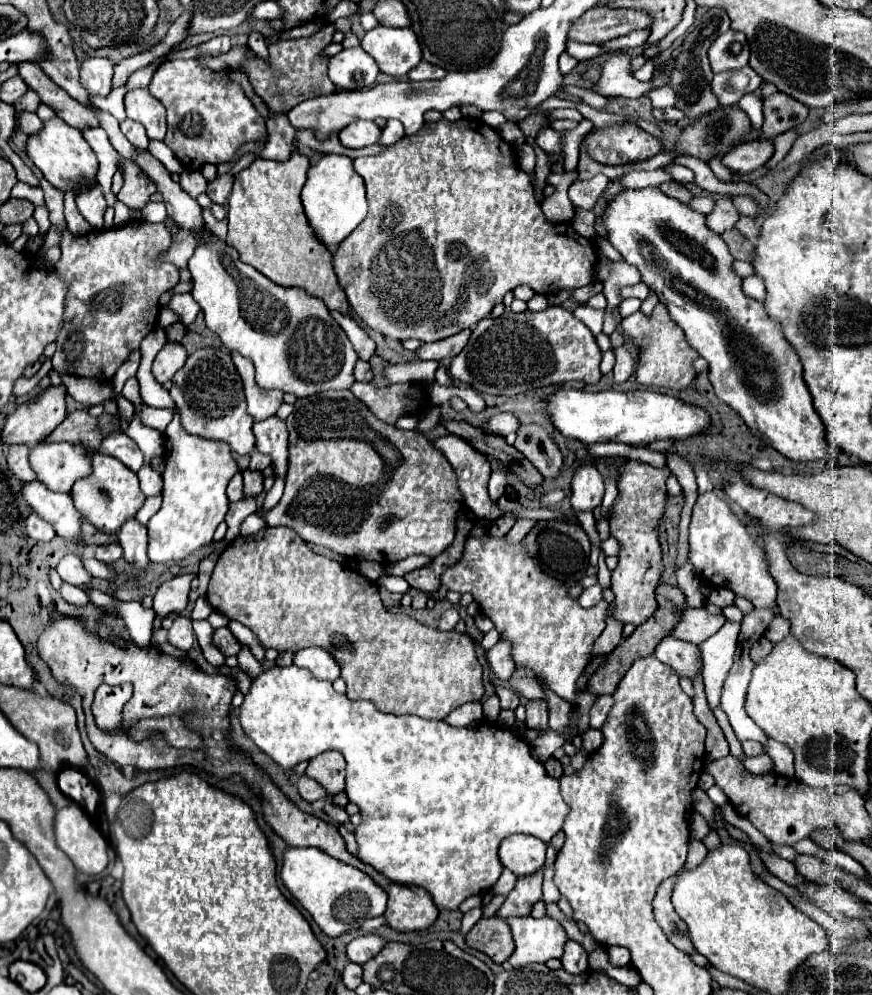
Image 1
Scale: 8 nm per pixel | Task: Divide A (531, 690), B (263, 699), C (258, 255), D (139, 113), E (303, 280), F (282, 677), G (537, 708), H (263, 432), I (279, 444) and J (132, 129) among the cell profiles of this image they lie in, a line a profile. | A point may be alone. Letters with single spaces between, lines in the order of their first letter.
A
B F
C E
D
G
H I
J

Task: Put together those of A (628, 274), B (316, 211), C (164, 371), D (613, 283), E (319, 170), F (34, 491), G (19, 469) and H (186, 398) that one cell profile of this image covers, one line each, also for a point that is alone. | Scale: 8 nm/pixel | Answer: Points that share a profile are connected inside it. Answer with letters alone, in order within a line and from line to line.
A D
B E
C
F
G
H

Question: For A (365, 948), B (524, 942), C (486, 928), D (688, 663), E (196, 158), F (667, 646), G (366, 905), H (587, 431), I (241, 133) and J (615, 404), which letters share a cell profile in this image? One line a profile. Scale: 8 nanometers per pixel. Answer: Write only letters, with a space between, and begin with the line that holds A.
A
B
C
D F
E I
G
H J

